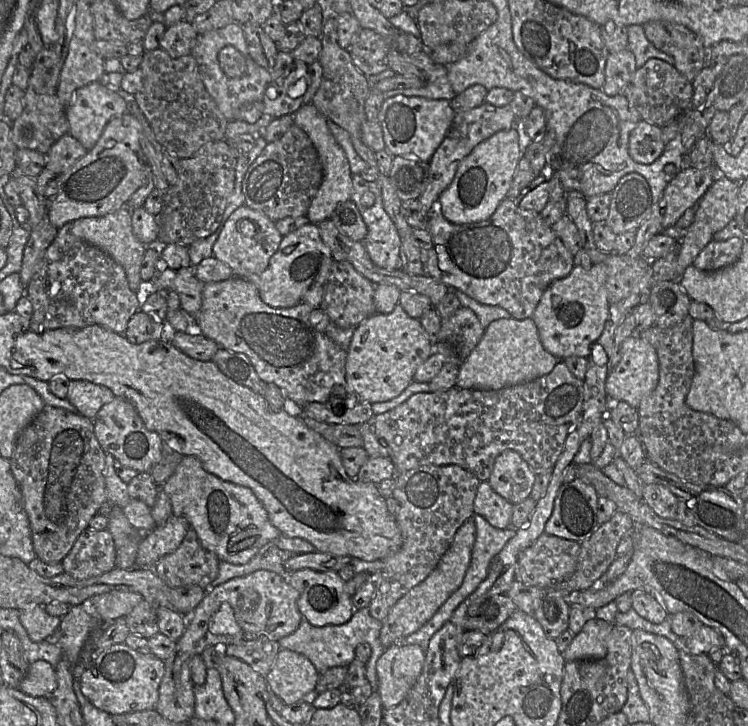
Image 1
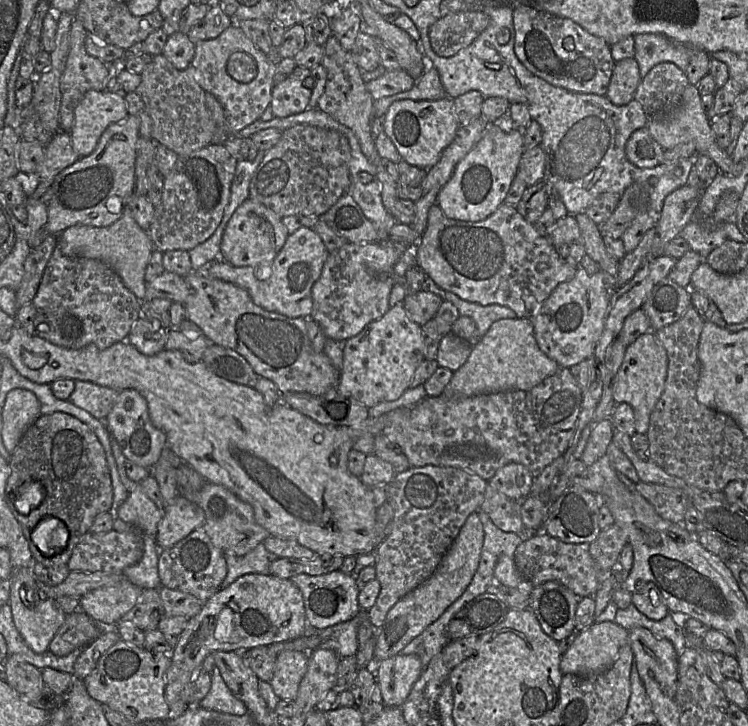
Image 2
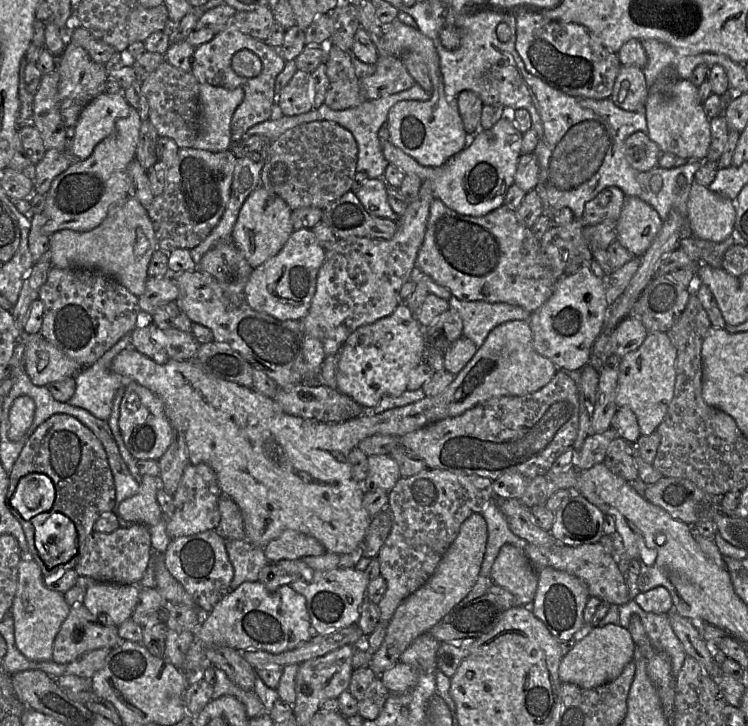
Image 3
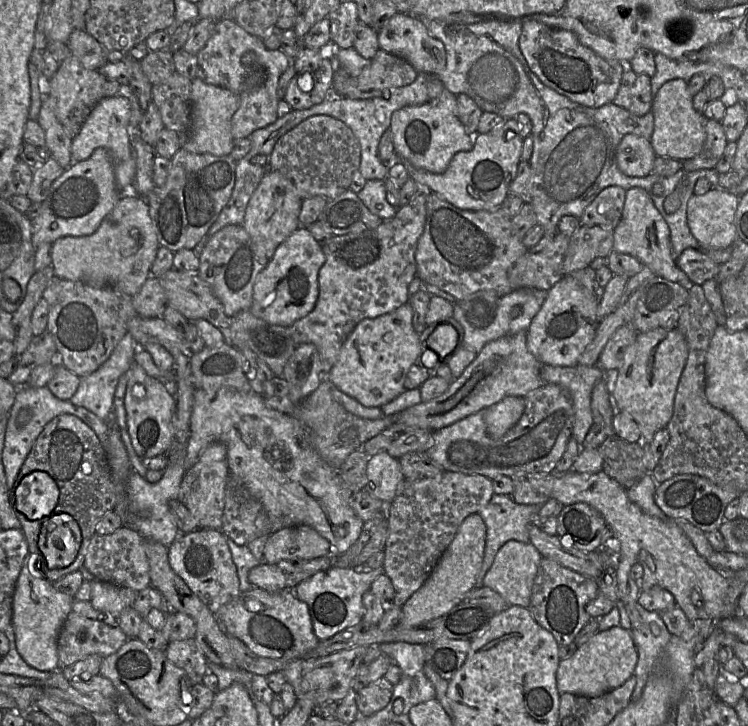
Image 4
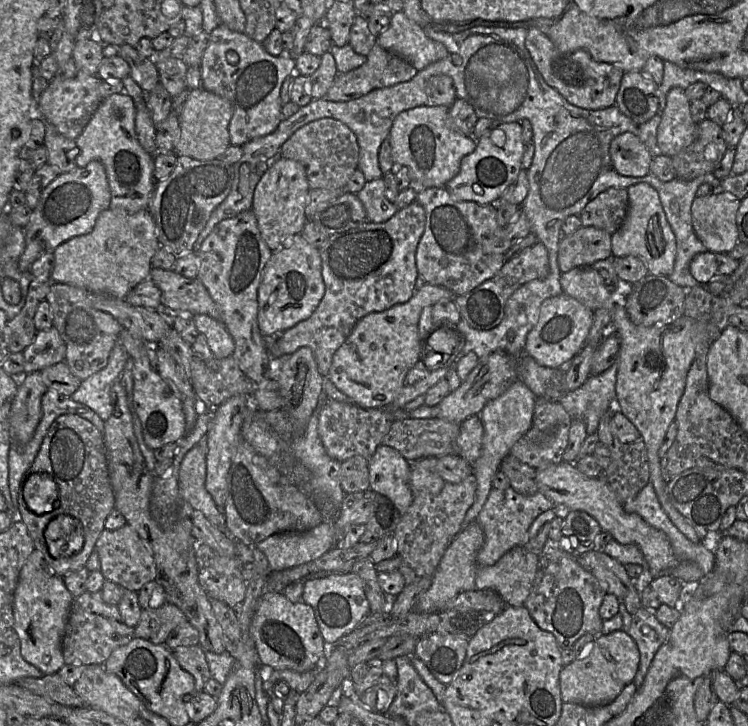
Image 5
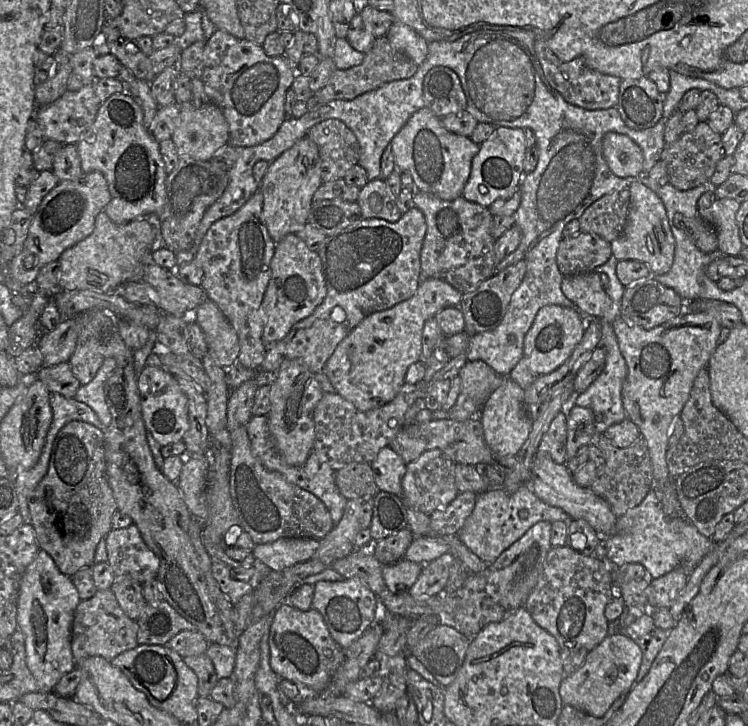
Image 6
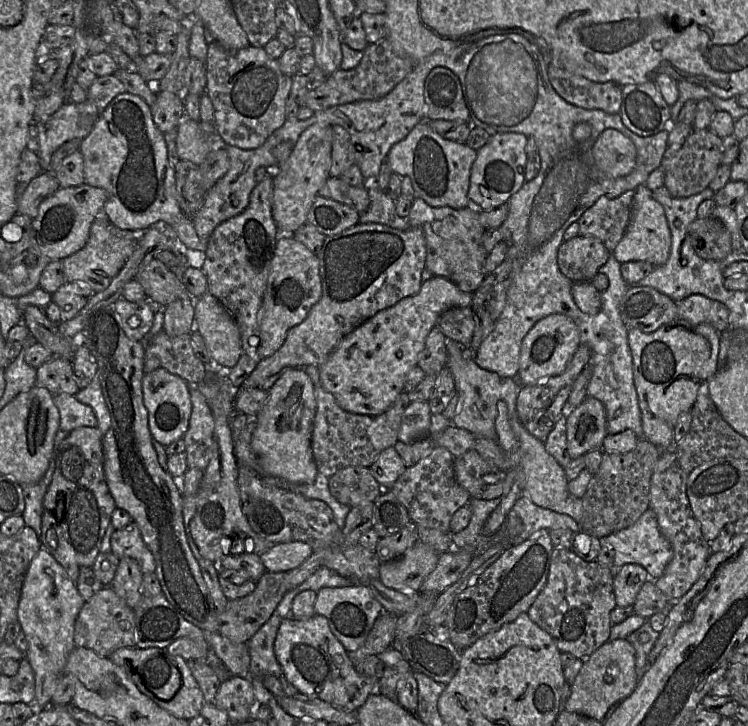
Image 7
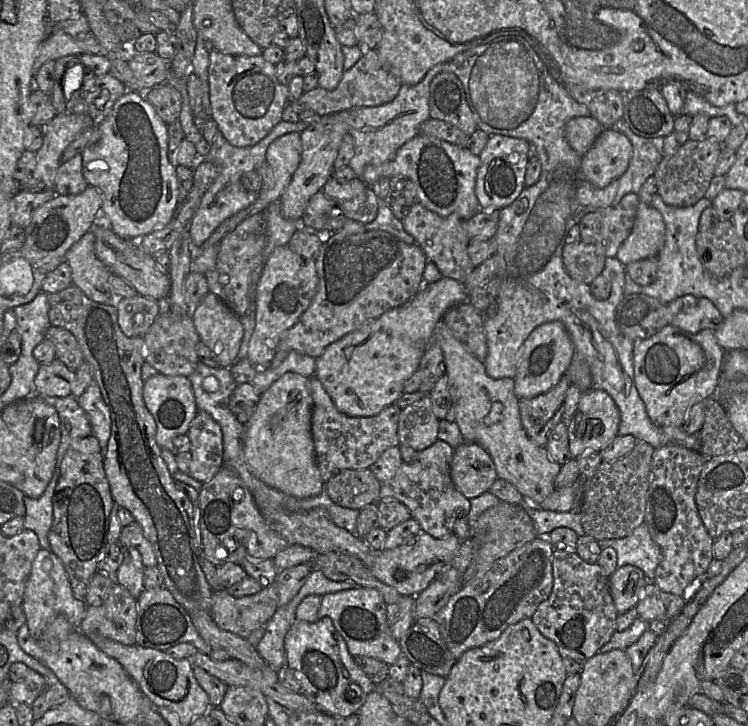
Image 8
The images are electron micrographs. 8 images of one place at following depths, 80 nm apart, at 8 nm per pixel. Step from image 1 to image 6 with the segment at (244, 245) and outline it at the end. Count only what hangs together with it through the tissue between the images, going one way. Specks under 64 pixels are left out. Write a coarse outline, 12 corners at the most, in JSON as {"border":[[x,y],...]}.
{"border":[[308,137],[270,163],[259,190],[275,243],[305,227],[322,184]]}

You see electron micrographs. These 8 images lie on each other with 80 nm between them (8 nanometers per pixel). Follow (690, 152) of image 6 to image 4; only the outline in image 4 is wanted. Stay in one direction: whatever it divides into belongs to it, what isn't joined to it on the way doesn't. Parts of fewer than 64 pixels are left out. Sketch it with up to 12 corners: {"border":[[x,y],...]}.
{"border":[[706,119],[701,151],[685,171],[714,169],[728,141],[720,121]]}

